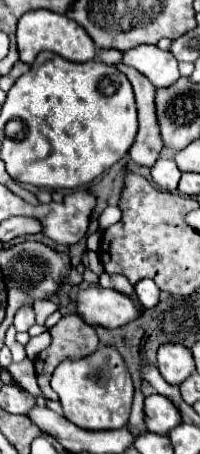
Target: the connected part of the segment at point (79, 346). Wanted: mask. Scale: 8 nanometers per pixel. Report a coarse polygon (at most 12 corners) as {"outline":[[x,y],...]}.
{"outline":[[78,313],[50,327],[52,343],[34,359],[42,395],[56,399],[50,377],[62,361],[98,349],[98,335]]}

